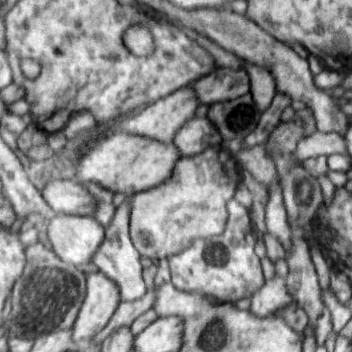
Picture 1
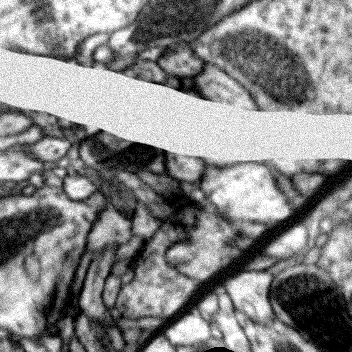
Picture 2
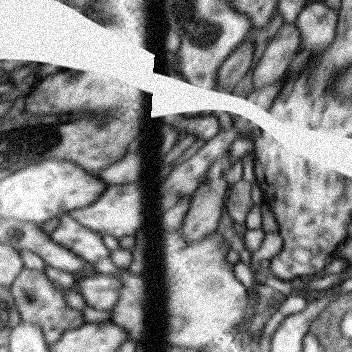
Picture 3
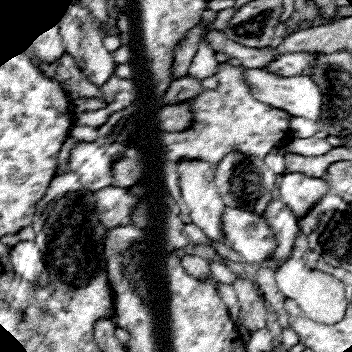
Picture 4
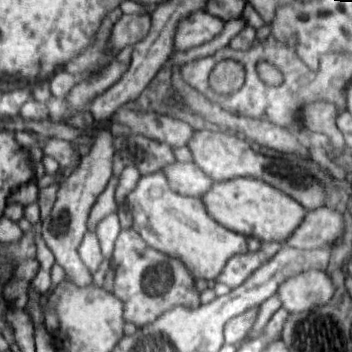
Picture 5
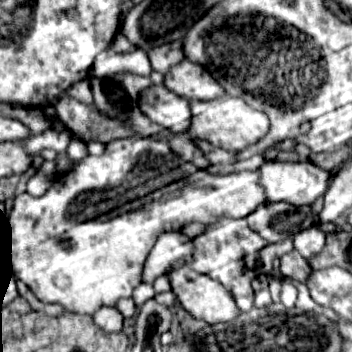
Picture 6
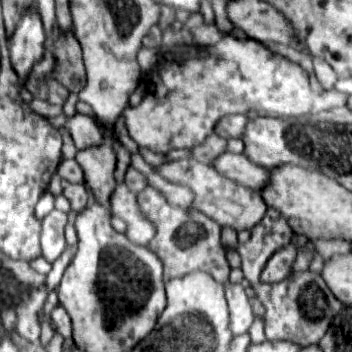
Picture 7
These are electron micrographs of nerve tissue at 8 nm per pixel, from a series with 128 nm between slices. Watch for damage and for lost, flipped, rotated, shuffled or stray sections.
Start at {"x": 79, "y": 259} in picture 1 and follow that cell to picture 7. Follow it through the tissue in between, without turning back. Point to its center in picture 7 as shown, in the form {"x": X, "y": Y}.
{"x": 348, "y": 277}

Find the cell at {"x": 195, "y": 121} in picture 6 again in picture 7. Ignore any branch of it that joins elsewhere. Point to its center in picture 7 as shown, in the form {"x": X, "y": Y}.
{"x": 316, "y": 206}

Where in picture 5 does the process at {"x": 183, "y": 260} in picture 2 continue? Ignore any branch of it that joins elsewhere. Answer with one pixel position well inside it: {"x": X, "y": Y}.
{"x": 179, "y": 225}

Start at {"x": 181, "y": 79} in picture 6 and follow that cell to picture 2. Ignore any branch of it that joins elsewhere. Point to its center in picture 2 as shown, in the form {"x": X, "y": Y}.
{"x": 227, "y": 96}

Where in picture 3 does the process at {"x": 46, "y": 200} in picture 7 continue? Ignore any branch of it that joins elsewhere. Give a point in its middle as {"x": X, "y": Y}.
{"x": 272, "y": 242}

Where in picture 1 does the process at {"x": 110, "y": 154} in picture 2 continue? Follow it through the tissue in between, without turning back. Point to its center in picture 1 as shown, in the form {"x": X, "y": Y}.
{"x": 236, "y": 120}

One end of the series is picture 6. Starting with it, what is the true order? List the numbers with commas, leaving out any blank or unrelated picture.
6, 4, 2, 1, 5, 3, 7

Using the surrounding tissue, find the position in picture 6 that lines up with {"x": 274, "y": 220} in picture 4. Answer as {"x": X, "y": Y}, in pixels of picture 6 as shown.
{"x": 317, "y": 219}

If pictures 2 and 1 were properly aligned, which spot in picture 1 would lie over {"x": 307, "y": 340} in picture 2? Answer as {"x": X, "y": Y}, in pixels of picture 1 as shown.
{"x": 53, "y": 327}

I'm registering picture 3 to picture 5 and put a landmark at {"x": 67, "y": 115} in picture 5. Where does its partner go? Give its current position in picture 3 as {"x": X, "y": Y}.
{"x": 237, "y": 86}

